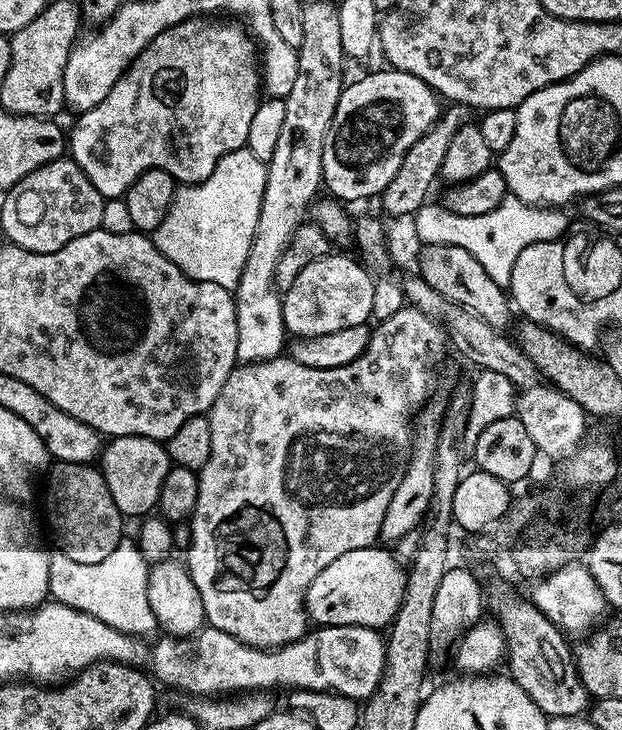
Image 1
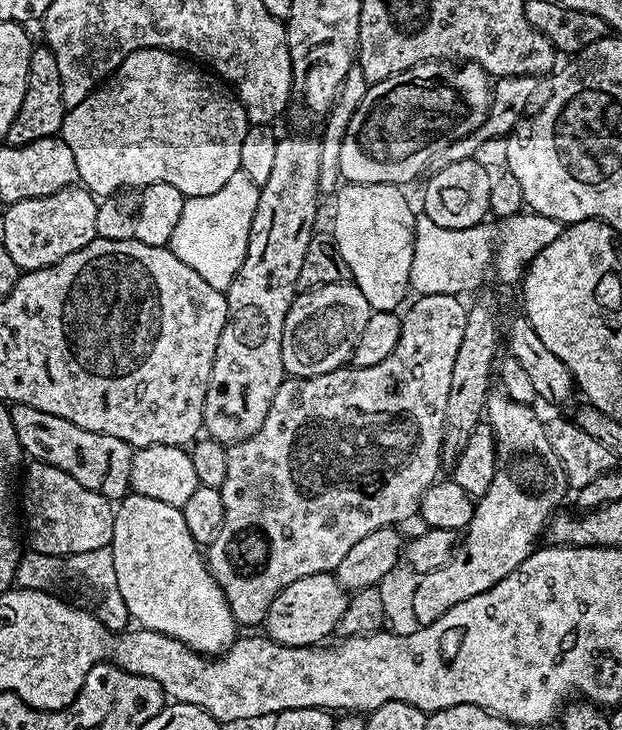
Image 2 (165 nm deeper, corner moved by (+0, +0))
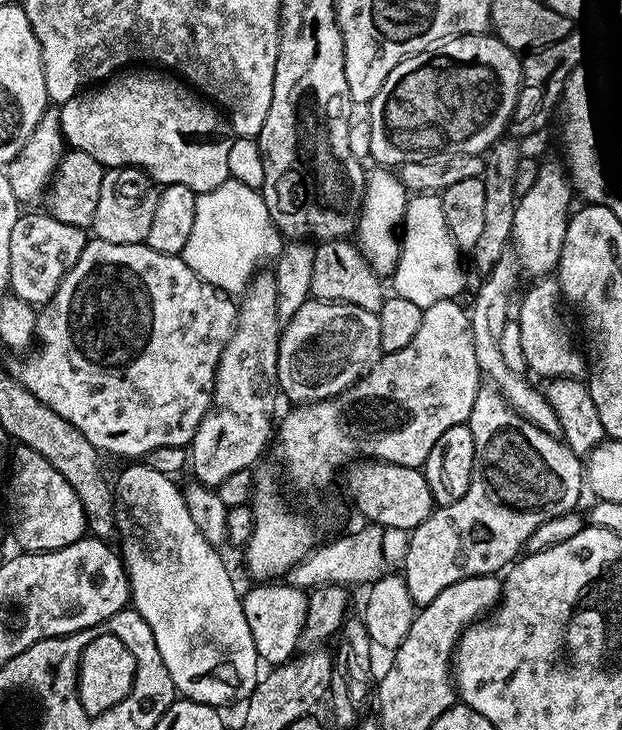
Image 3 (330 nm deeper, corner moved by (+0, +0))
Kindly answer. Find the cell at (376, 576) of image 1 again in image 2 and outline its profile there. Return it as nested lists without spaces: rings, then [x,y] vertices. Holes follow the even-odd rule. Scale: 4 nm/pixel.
[[[319,572],[306,578],[298,578],[298,582],[290,582],[290,586],[283,588],[274,598],[274,602],[270,602],[264,616],[263,631],[269,640],[286,646],[310,648],[319,645],[329,639],[328,635],[335,633],[349,597],[349,593],[331,572]]]

